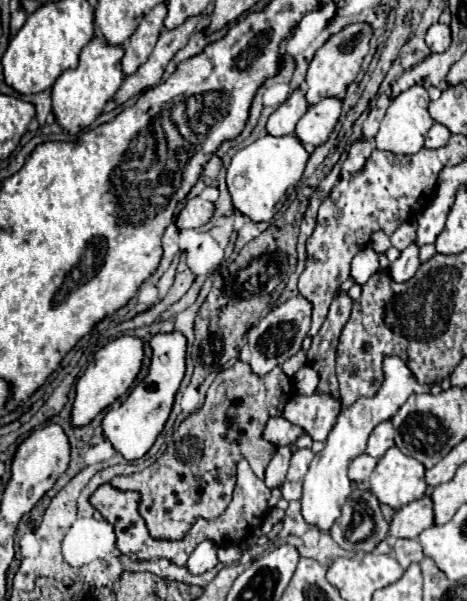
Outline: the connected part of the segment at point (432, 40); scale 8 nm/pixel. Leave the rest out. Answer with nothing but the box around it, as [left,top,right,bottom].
[426,24,450,52]

